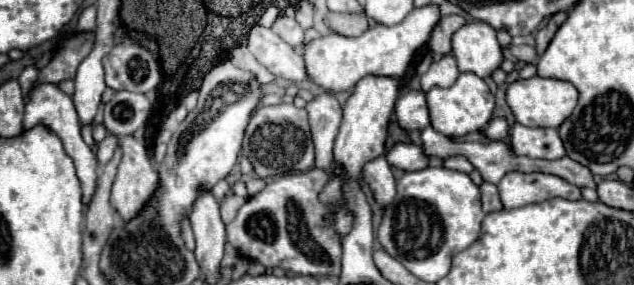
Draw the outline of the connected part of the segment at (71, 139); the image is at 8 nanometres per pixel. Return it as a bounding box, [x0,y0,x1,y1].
[24,80,96,204]

